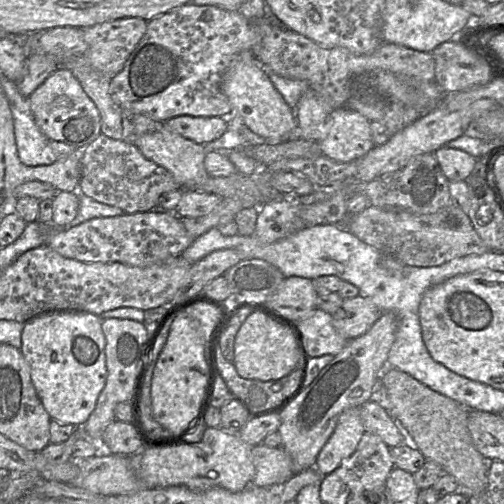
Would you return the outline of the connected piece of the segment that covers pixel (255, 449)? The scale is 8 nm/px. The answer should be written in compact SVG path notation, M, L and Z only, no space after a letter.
M252 446L251 460L255 466L252 483L256 486L282 486L295 475L292 458L282 446Z

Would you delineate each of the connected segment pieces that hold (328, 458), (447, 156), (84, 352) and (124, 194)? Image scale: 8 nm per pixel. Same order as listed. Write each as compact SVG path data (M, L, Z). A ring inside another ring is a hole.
M360 407L344 411L332 435L319 452L314 467L322 476L330 474L354 453L364 433Z
M446 145L435 150L433 154L449 182L465 181L472 173L477 160L465 151Z
M81 311L46 312L24 323L21 338L20 350L29 364L31 381L51 419L61 424L82 427L95 409L107 378L102 319L98 315Z
M102 133L81 151L80 156L78 192L97 202L118 207L128 214L156 210L162 193L184 188L172 173L147 159L133 143Z

